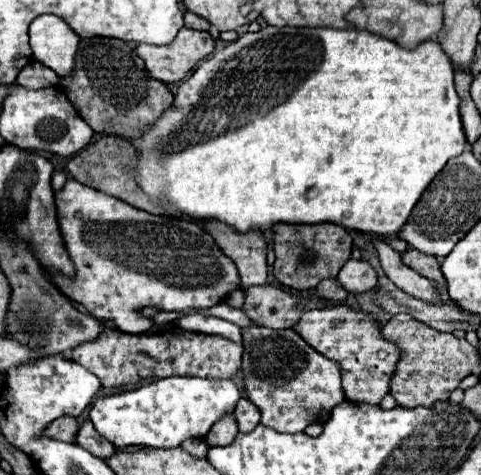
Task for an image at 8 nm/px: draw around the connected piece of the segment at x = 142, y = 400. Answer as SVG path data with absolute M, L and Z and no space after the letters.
M173 376L141 385L133 391L97 397L89 409L95 429L115 447L179 447L185 439L203 439L209 427L227 413L233 413L241 393L233 379L205 379Z

